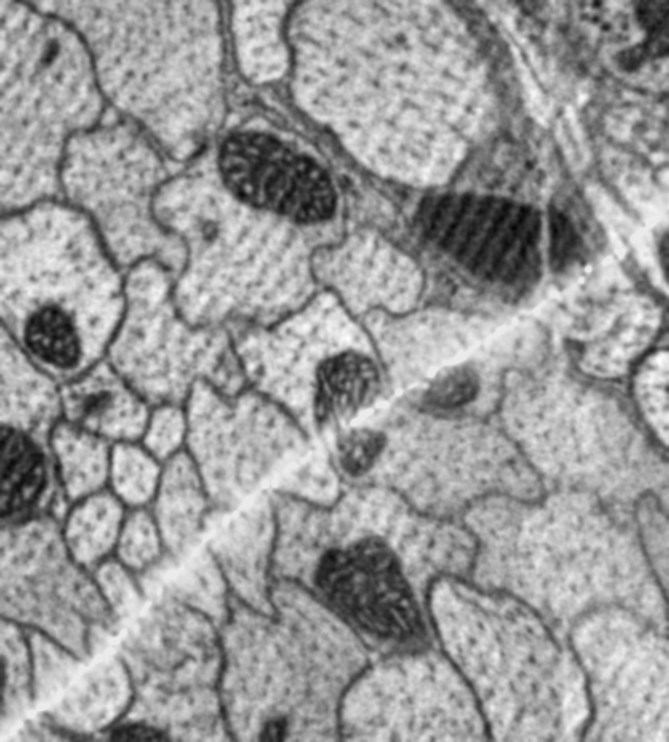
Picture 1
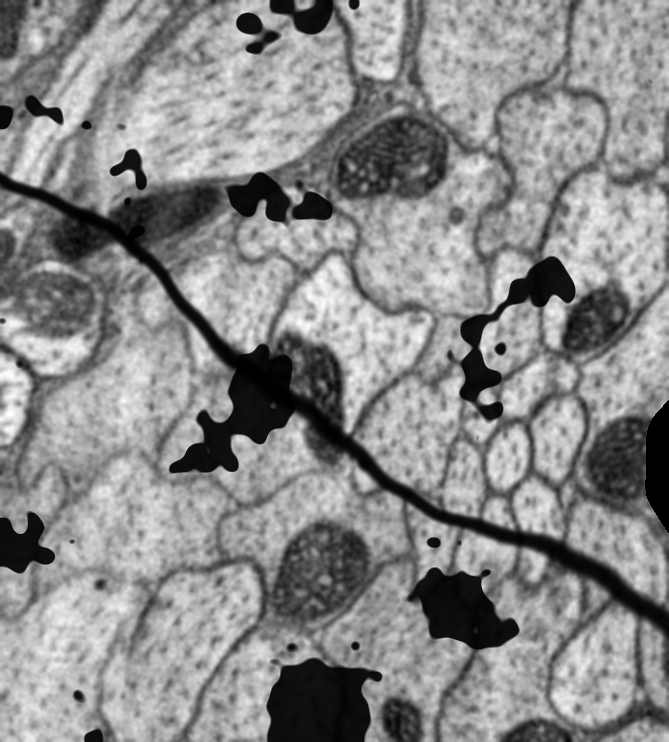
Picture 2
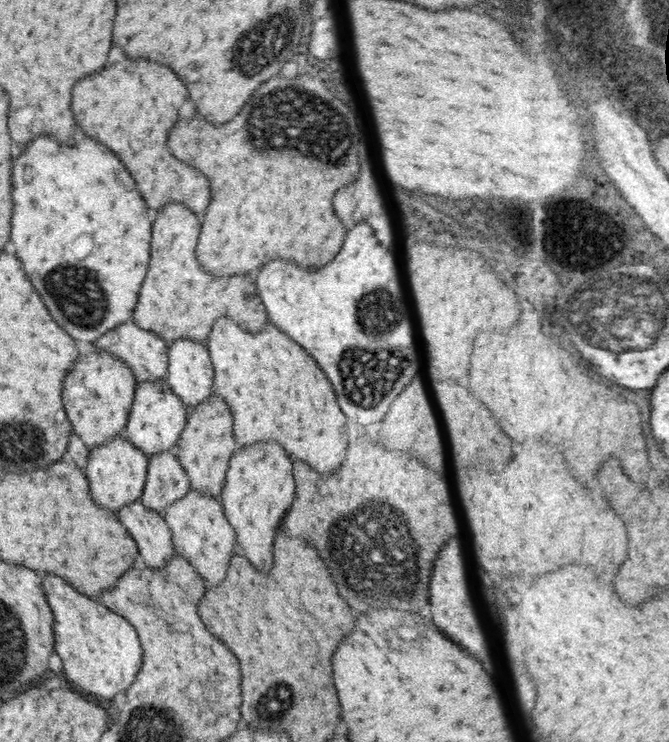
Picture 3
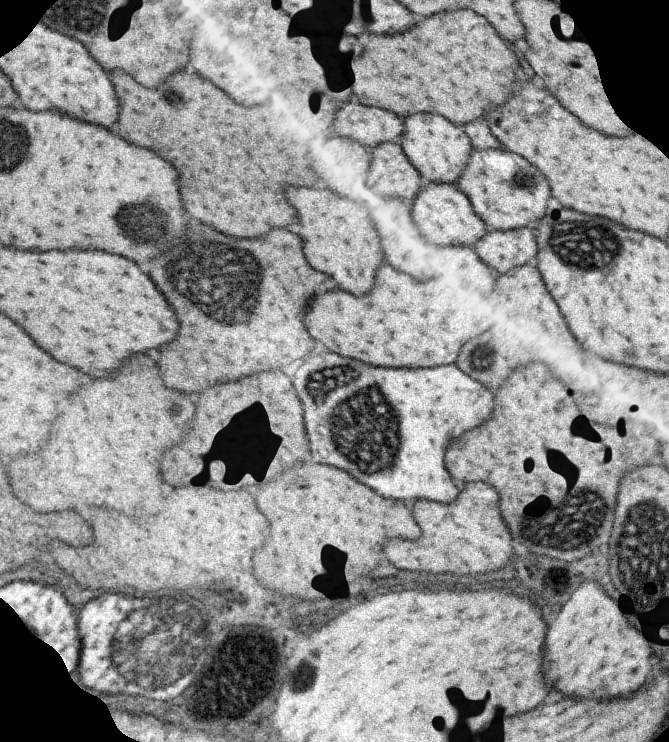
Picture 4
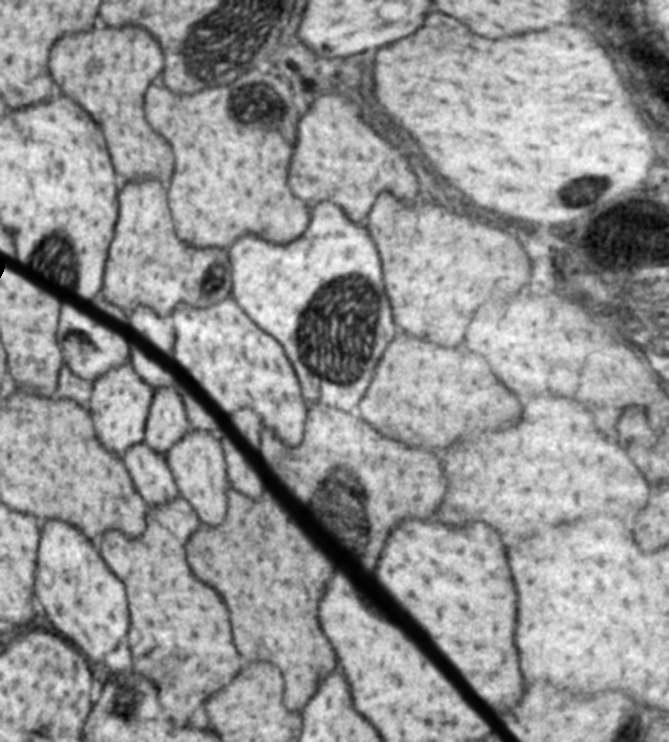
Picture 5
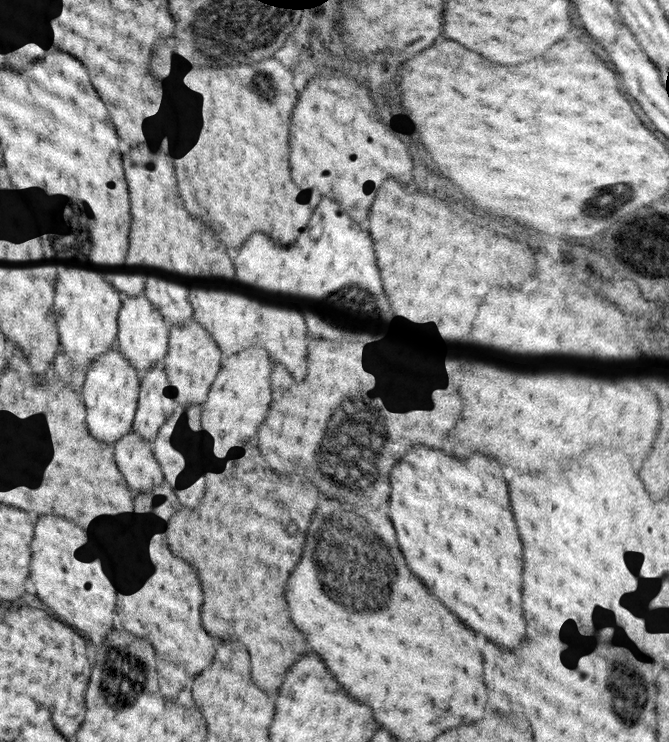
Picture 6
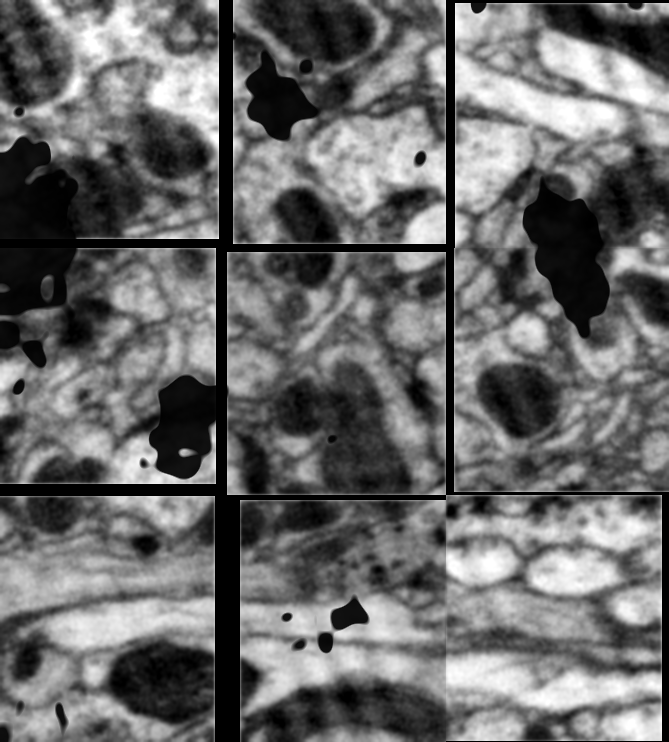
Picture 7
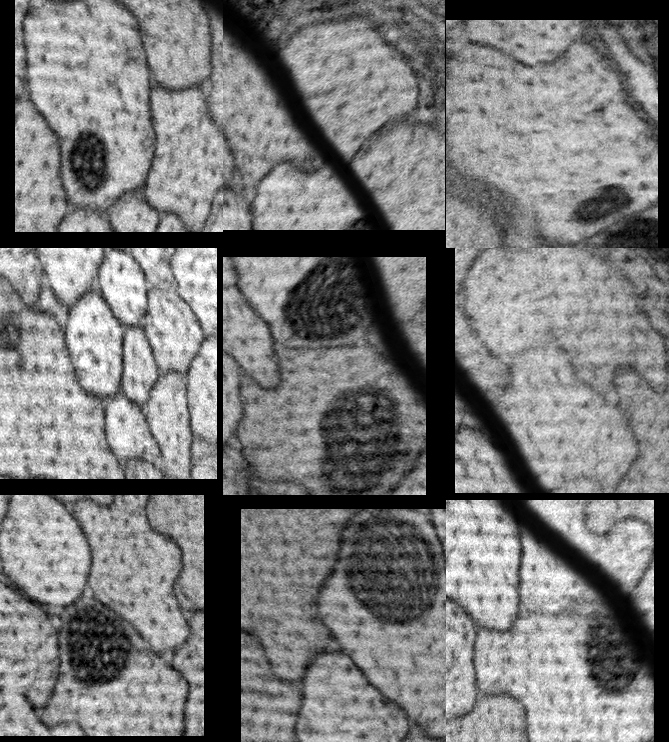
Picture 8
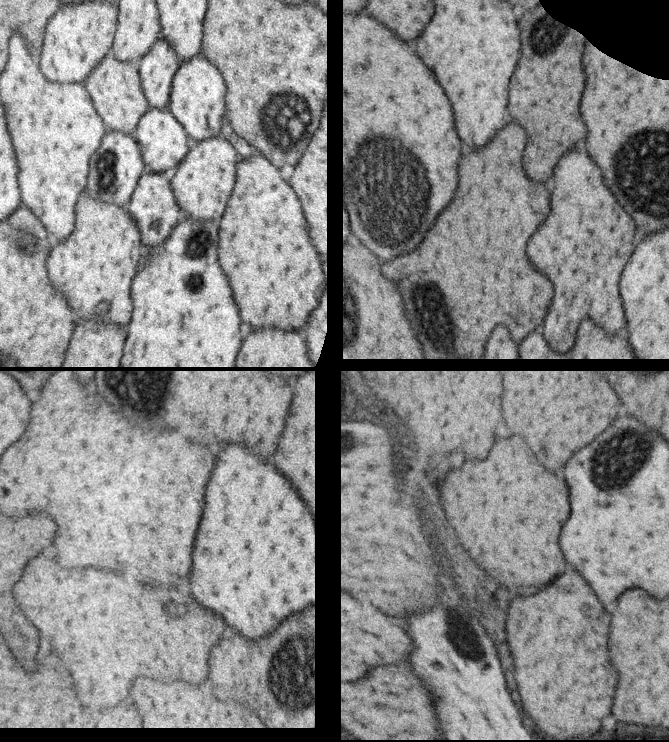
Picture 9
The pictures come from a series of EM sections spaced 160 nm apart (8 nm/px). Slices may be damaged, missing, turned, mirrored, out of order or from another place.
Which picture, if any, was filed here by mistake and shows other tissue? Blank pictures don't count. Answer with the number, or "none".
7

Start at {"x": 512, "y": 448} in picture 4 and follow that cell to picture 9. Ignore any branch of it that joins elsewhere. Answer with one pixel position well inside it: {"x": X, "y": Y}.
{"x": 0, "y": 299}

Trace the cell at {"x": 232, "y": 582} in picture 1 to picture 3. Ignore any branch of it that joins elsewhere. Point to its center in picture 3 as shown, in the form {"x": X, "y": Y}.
{"x": 259, "y": 489}

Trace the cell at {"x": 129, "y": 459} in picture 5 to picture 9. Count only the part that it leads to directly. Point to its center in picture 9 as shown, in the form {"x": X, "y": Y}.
{"x": 182, "y": 8}

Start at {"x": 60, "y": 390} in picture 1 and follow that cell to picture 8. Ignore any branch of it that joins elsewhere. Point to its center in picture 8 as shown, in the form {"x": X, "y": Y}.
{"x": 134, "y": 223}

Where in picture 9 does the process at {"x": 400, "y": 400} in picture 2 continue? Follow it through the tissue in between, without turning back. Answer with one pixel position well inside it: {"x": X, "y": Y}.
{"x": 55, "y": 125}

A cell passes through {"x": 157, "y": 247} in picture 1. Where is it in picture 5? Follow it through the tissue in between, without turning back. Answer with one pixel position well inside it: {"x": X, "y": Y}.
{"x": 107, "y": 71}

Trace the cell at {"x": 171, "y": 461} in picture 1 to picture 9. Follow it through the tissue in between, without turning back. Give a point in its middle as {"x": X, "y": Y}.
{"x": 116, "y": 88}

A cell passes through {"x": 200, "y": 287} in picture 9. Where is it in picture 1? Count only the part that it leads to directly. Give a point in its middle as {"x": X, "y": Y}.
{"x": 40, "y": 265}

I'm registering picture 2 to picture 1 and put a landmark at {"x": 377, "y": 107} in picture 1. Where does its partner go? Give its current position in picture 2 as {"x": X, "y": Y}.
{"x": 291, "y": 109}

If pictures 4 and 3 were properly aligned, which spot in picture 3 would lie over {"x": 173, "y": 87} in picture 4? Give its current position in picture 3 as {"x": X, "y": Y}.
{"x": 266, "y": 696}

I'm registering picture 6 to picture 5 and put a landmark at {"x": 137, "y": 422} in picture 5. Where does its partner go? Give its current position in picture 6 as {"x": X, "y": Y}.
{"x": 126, "y": 437}

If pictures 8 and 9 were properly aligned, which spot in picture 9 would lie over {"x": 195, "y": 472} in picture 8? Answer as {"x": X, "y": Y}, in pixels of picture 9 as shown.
{"x": 503, "y": 299}

